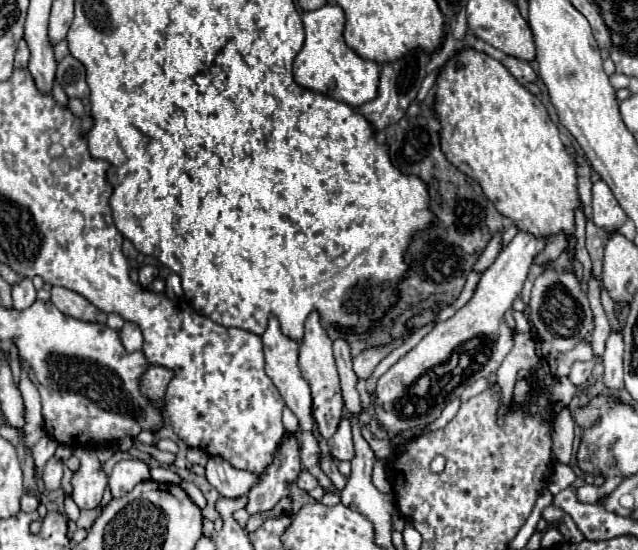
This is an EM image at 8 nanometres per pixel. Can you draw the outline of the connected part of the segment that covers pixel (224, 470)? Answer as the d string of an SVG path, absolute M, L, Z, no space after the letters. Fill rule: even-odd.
M209 457L205 471L207 471L207 481L219 491L219 495L229 497L229 499L247 495L249 489L253 485L257 485L257 481L259 481L259 477L255 473L233 469L221 457Z

